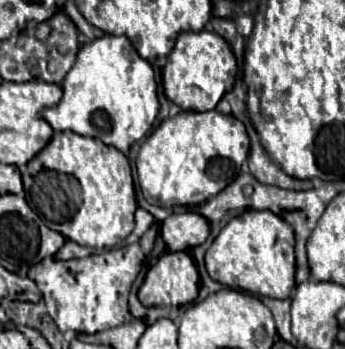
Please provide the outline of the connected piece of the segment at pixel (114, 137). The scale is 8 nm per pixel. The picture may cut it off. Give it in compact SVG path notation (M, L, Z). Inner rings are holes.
M102 35L80 47L74 67L62 81L64 97L56 107L46 109L42 117L54 131L74 131L78 135L96 137L128 153L132 143L150 131L160 111L156 89L152 65L138 55L130 39L124 35Z

